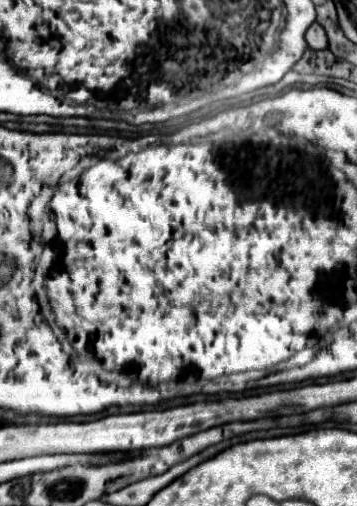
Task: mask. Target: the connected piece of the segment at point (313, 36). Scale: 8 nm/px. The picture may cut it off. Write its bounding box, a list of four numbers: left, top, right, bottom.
[307,22,329,50]

